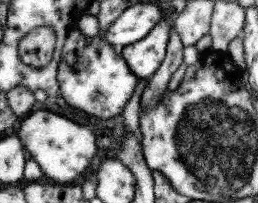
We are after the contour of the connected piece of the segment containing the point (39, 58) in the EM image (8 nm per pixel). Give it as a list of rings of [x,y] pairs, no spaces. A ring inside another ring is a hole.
[[[39,26],[39,29],[33,29],[33,45],[31,41],[25,37],[20,37],[17,41],[17,51],[20,61],[31,65],[31,67],[45,67],[47,63],[51,60],[54,46],[56,43],[56,35],[50,27]],[[37,31],[39,31],[39,37],[37,37]],[[37,39],[39,39],[39,45],[37,45]]]

